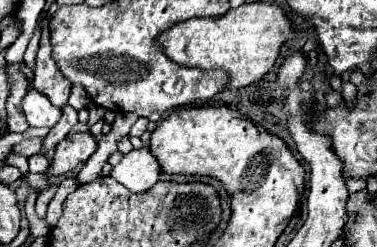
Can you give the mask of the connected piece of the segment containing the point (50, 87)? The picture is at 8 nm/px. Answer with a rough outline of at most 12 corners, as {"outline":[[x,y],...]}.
{"outline":[[43,19],[35,57],[35,89],[63,107],[71,83],[51,57],[49,29]]}

